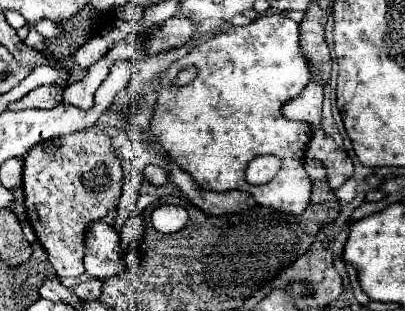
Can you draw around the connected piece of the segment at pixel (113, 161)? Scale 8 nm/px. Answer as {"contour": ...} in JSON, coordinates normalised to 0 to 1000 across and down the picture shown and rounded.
{"contour":[[[232,402],[217,421],[153,434],[143,453],[104,453],[59,498],[59,659],[69,717],[114,801],[143,891],[207,878],[207,749],[227,711],[247,711],[281,672],[301,550],[272,441]]]}

